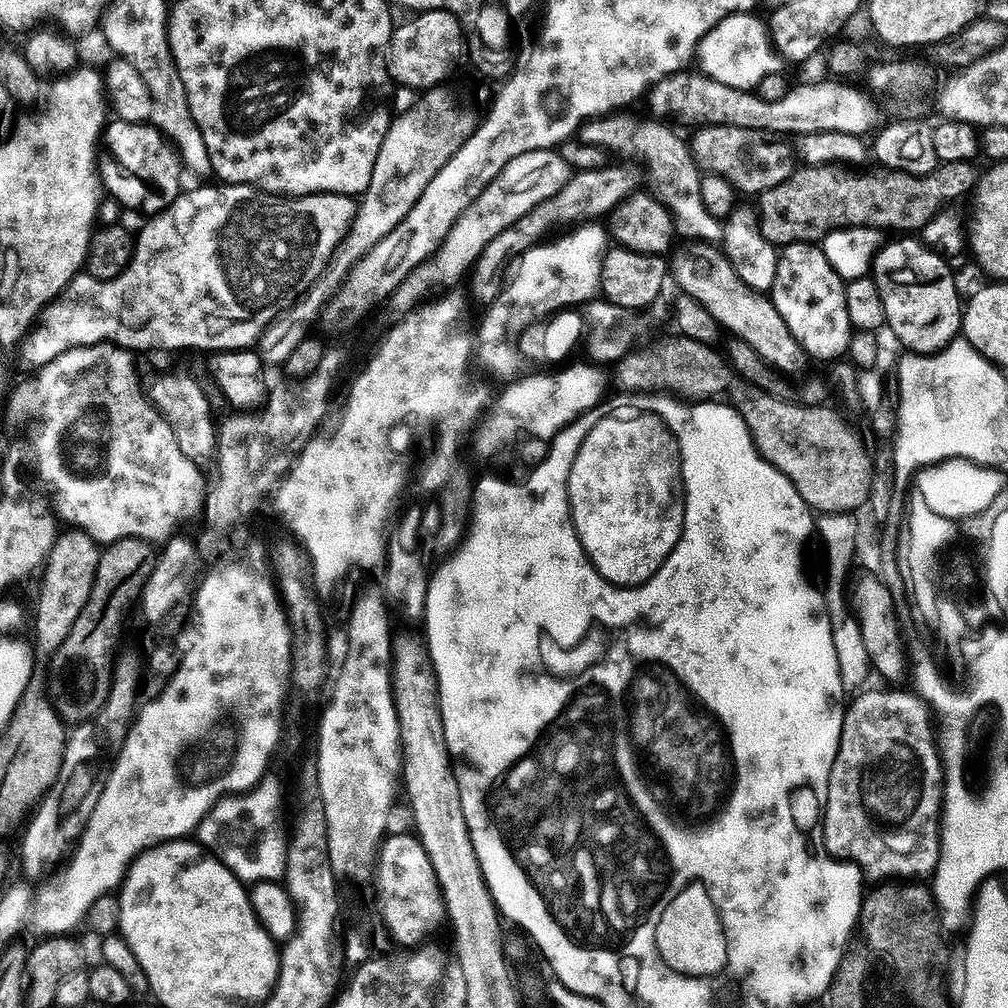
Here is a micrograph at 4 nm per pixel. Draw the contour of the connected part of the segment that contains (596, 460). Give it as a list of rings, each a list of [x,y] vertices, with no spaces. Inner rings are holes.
[[[644,414],[634,418],[618,418],[608,416],[599,418],[593,423],[587,432],[583,444],[571,464],[570,478],[568,479],[568,504],[571,506],[572,524],[579,534],[583,548],[589,560],[599,570],[604,578],[620,587],[636,587],[644,584],[664,564],[665,559],[672,553],[674,546],[680,541],[681,531],[684,529],[684,468],[682,465],[682,450],[678,448],[678,442],[671,430],[656,416]]]

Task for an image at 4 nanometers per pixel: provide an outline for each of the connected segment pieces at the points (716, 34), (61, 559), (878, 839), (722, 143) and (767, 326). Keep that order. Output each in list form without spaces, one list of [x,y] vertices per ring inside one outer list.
[[[735,12],[733,16],[722,18],[722,22],[718,22],[718,26],[711,28],[696,44],[694,58],[702,74],[714,78],[714,82],[722,82],[722,86],[734,86],[738,90],[755,90],[766,74],[779,72],[782,68],[782,59],[773,48],[765,21],[760,21],[752,12]]]
[[[67,529],[57,535],[52,548],[48,553],[42,573],[42,582],[38,590],[38,602],[36,604],[36,642],[39,648],[55,653],[67,634],[73,629],[74,622],[78,620],[82,610],[89,601],[90,590],[93,589],[93,580],[97,574],[97,566],[100,561],[101,547],[92,540],[89,535],[80,529]]]
[[[866,688],[858,692],[853,699],[856,701],[853,704],[851,701],[844,713],[840,750],[832,767],[832,774],[828,783],[828,801],[824,804],[822,813],[824,849],[828,851],[829,856],[837,861],[847,862],[849,865],[855,866],[865,877],[873,876],[876,882],[912,882],[917,878],[924,878],[920,876],[928,878],[935,873],[936,863],[940,857],[940,818],[944,803],[944,774],[946,771],[944,765],[940,762],[939,750],[936,747],[934,724],[930,719],[929,707],[913,691],[910,693],[902,690],[870,689]]]
[[[711,124],[708,127],[697,127],[690,136],[692,157],[697,168],[705,173],[721,176],[727,184],[731,184],[737,193],[753,192],[759,194],[769,192],[774,186],[786,182],[786,178],[794,171],[793,151],[784,145],[783,139],[771,132],[762,130],[746,130],[738,126]]]
[[[688,242],[685,245],[685,248],[677,247],[676,257],[670,260],[670,276],[673,281],[676,279],[679,291],[710,310],[725,333],[733,332],[739,343],[751,346],[775,371],[781,374],[802,371],[806,361],[804,348],[794,334],[790,334],[771,299],[765,293],[746,286],[719,247],[708,242]]]

